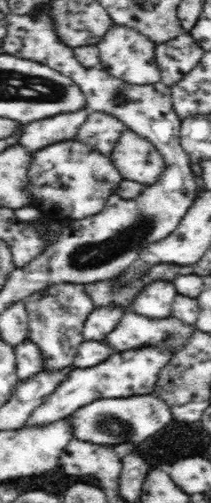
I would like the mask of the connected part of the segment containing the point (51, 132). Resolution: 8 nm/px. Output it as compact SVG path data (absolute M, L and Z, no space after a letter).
M83 109L72 114L65 113L43 118L38 122L30 122L30 124L24 126L24 132L22 132L18 144L28 152L35 153L44 146L72 139L86 122L89 113L90 110Z

